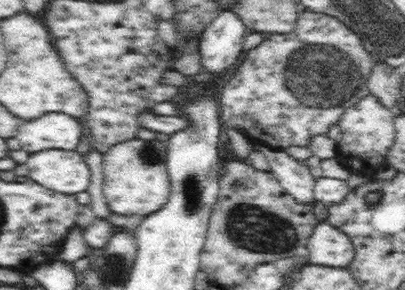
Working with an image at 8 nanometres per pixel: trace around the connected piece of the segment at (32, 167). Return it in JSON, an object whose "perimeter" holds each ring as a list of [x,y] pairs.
{"perimeter":[[[47,149],[28,154],[25,161],[29,179],[61,194],[87,191],[91,171],[76,150]]]}

